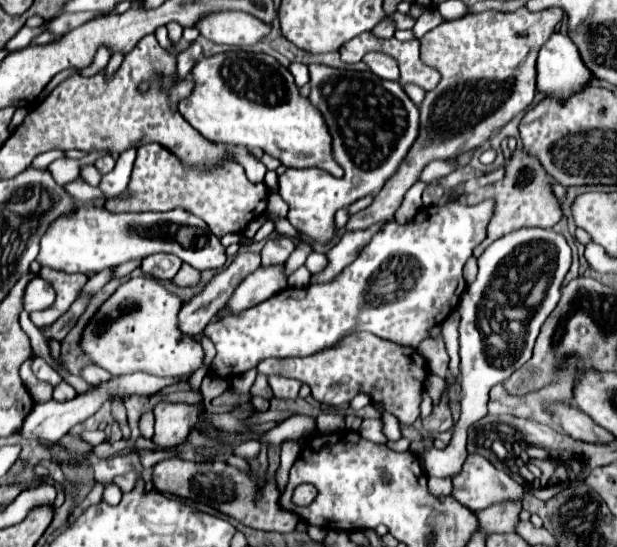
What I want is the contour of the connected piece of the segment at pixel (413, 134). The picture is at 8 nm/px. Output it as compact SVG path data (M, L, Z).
M310 65L310 101L318 105L334 137L334 159L342 165L344 177L336 179L320 169L286 169L280 177L280 195L288 203L292 227L322 245L336 237L334 213L360 197L378 193L404 161L418 137L420 111L396 81L386 81L372 71L334 69Z

